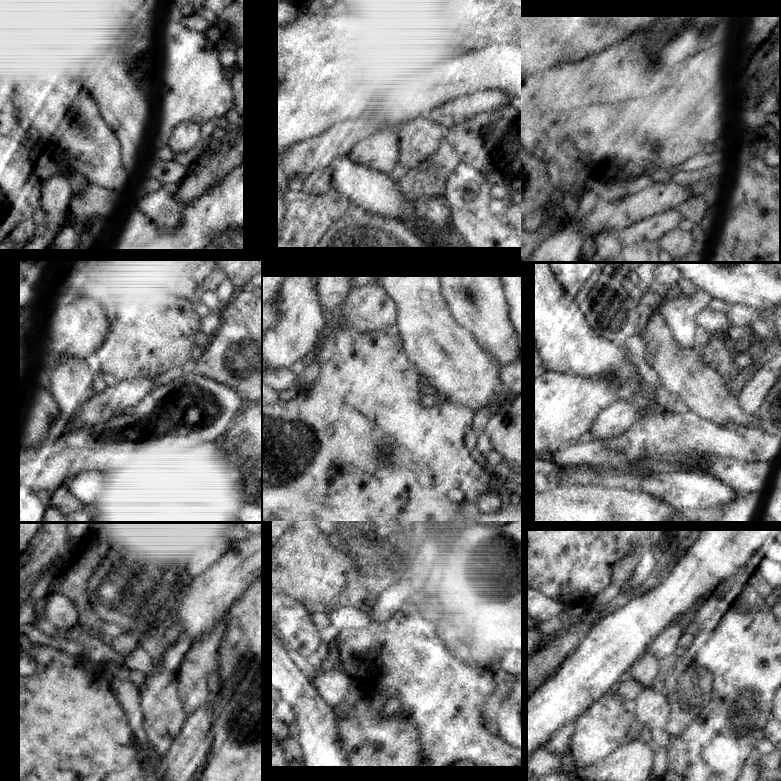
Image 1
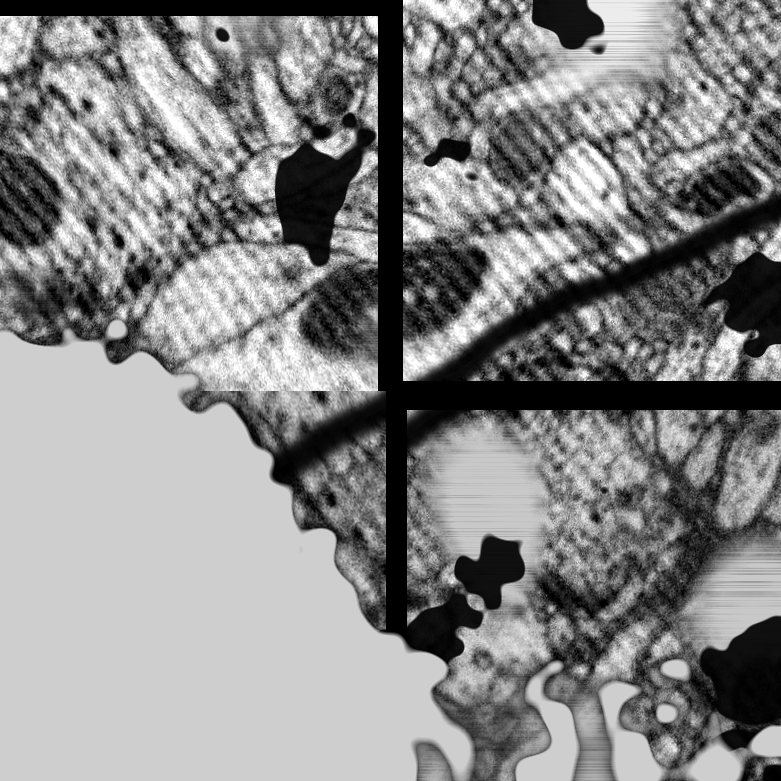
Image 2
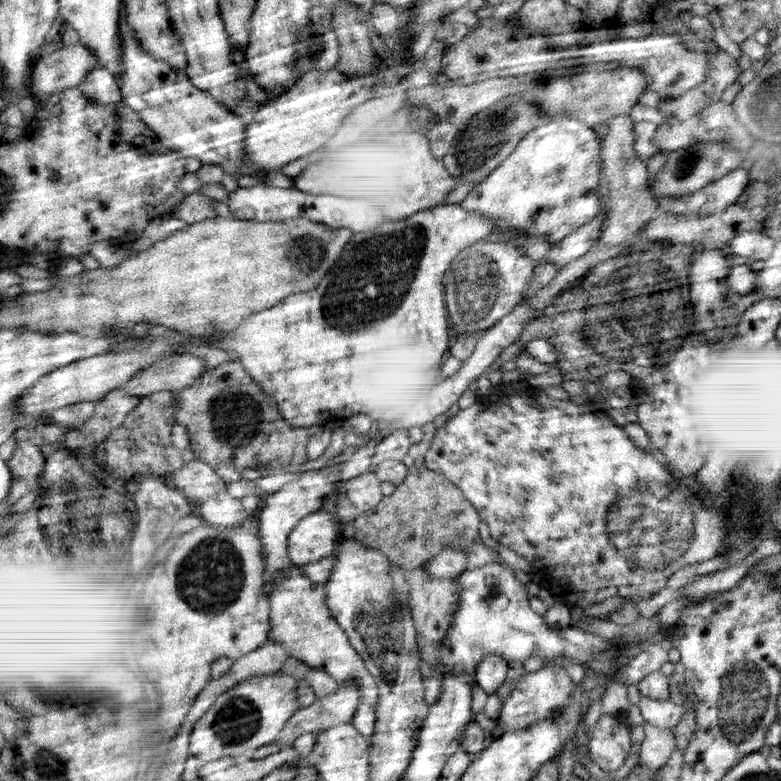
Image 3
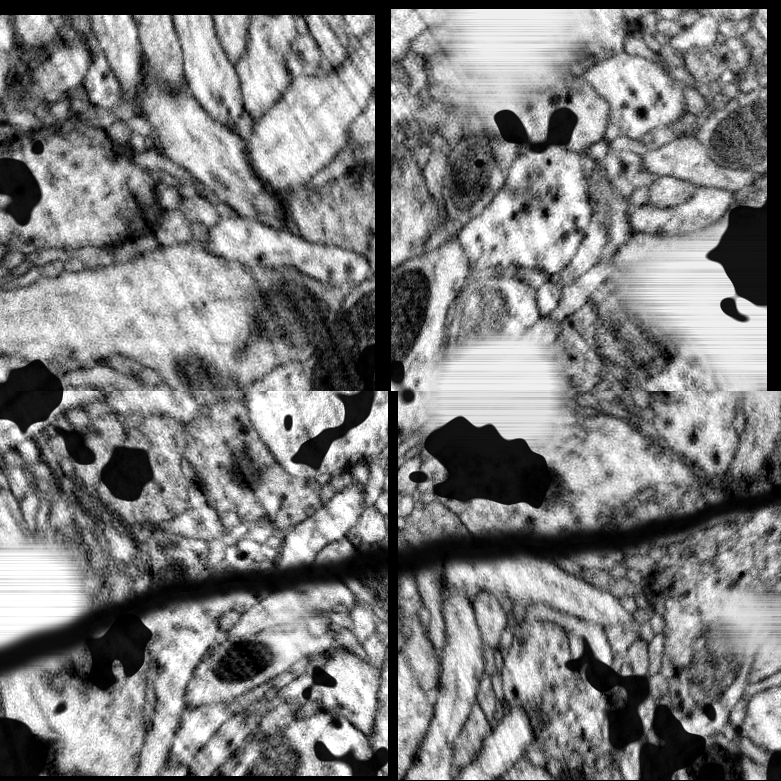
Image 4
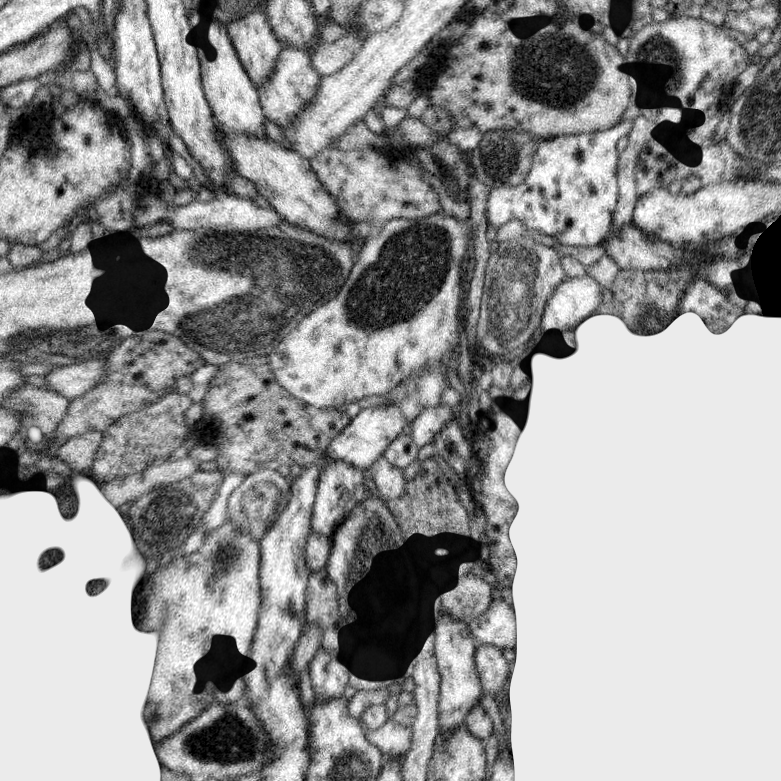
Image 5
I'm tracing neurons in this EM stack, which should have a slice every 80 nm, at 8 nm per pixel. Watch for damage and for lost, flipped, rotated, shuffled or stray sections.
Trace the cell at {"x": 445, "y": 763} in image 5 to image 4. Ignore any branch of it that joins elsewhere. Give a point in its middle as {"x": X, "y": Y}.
{"x": 470, "y": 743}

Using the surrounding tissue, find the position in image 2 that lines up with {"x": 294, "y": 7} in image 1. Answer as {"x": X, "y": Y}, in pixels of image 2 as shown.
{"x": 37, "y": 329}

